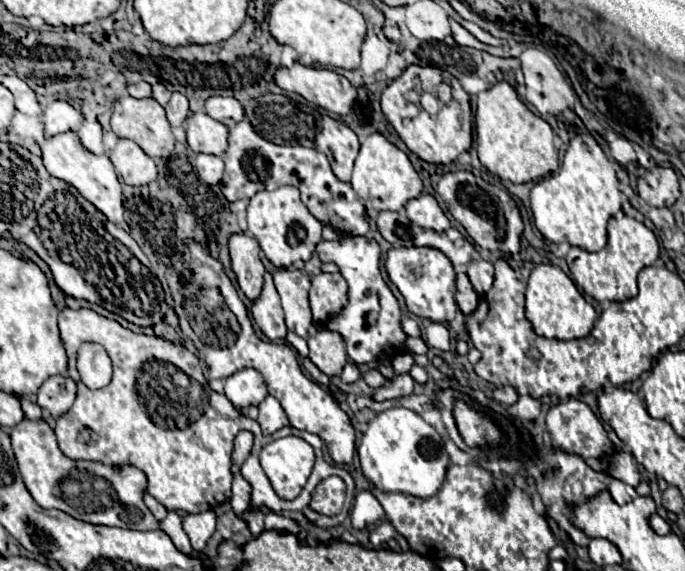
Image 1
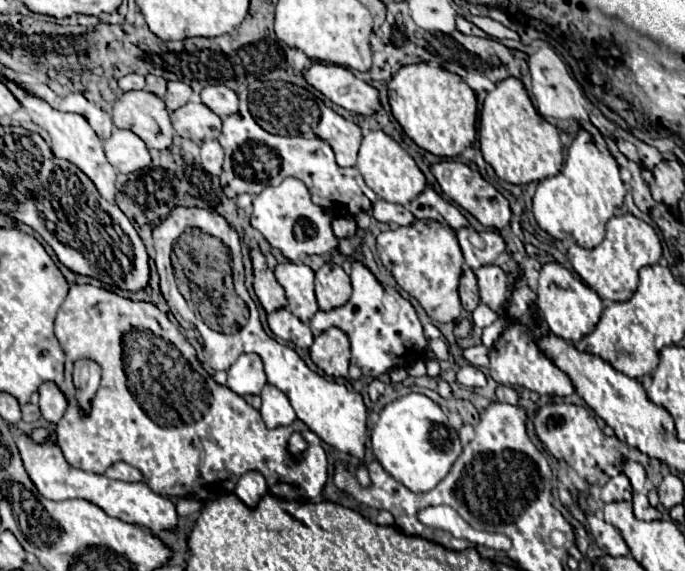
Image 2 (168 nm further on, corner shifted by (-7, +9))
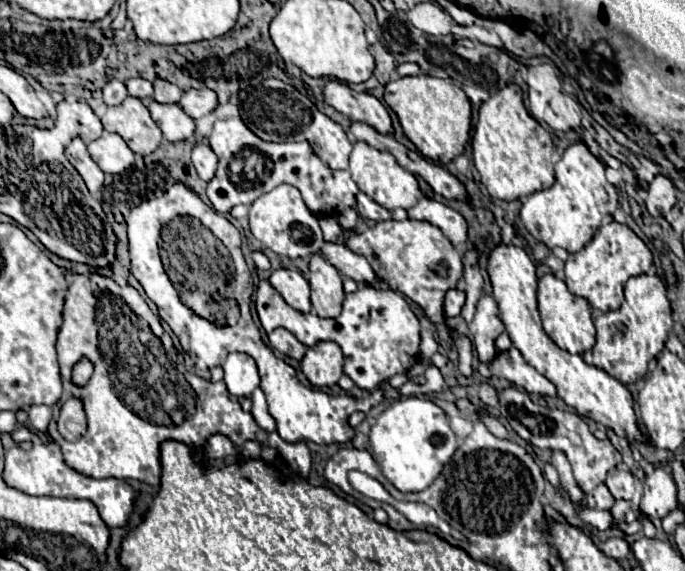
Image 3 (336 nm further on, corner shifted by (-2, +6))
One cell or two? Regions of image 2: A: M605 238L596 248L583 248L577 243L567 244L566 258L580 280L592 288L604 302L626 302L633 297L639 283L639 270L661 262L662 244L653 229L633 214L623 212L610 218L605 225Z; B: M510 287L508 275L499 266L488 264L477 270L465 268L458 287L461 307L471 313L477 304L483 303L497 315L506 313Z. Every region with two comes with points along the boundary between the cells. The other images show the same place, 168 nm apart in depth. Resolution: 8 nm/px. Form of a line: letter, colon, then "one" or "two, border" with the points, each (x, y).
A: one
B: two, border (474, 270), (473, 273), (478, 288), (478, 300), (480, 302)

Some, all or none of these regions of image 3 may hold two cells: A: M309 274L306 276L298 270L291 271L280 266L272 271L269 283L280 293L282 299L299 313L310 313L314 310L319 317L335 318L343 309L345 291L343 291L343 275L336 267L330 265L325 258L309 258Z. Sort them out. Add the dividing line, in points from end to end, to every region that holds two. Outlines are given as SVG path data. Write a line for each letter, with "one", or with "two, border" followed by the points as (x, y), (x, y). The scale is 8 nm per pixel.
A: two, border (306, 276), (310, 287), (310, 304), (313, 309)

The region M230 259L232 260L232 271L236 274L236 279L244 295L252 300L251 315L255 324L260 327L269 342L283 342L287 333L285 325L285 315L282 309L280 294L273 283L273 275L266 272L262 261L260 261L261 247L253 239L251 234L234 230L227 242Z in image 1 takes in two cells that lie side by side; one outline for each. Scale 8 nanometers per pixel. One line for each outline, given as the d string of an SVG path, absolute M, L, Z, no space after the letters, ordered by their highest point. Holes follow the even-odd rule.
M234 230L227 242L232 271L241 291L249 299L260 296L264 283L263 275L267 271L260 261L261 247L251 234Z
M265 272L260 296L252 300L251 315L255 324L260 327L269 342L283 342L287 333L285 315L282 309L280 294L273 283L273 275Z

